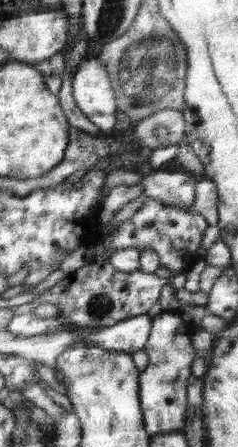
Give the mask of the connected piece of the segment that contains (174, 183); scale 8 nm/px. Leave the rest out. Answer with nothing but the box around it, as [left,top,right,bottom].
[140,170,197,207]

